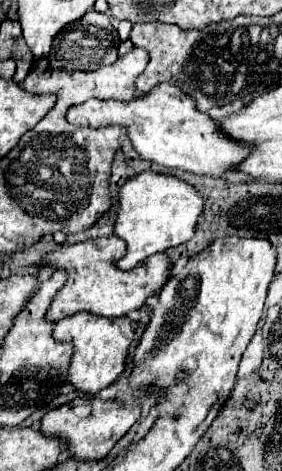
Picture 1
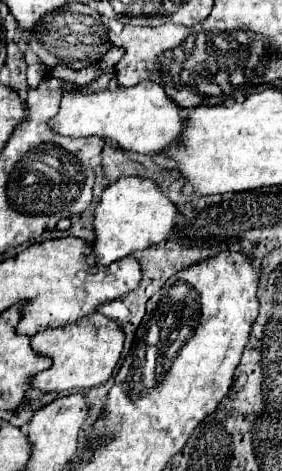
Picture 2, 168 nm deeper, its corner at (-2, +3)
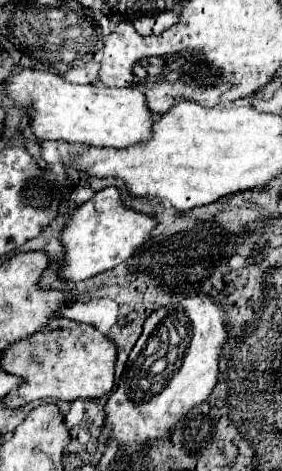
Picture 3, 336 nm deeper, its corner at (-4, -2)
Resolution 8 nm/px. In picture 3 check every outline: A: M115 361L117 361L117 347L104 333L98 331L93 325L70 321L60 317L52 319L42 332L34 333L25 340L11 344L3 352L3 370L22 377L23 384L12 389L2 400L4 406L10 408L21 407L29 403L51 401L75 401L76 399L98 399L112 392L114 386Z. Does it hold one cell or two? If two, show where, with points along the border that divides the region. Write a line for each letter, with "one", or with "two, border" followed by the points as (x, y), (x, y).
A: one

